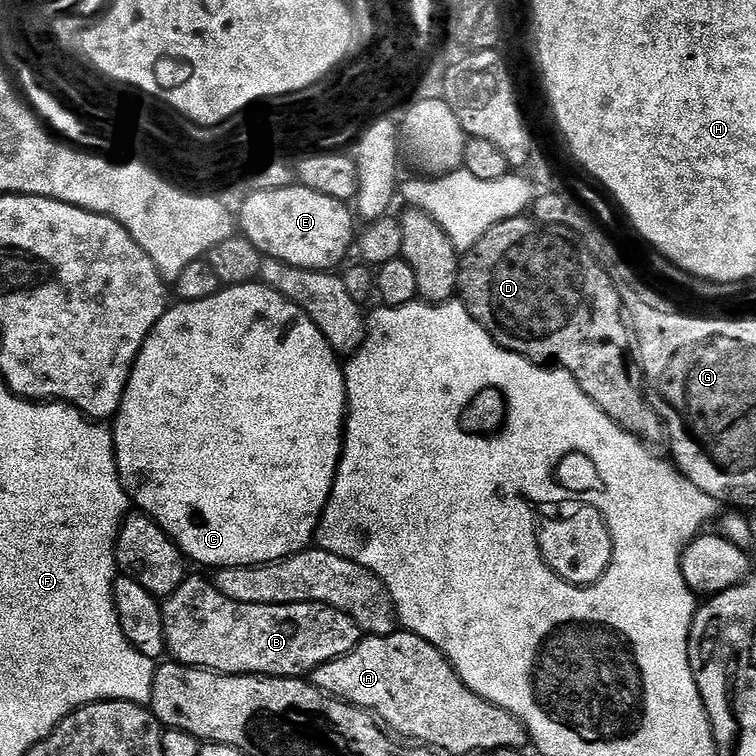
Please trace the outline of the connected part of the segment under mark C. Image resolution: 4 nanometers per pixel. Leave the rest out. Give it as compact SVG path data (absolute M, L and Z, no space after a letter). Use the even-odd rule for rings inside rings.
M263 282L221 287L202 302L176 302L150 330L132 367L120 408L114 417L112 438L116 441L116 465L128 499L149 516L170 539L176 542L189 561L205 564L211 570L234 566L256 567L285 560L313 543L320 515L334 486L340 455L344 449L344 421L348 415L348 395L341 357L326 342L322 330L294 302L267 288Z

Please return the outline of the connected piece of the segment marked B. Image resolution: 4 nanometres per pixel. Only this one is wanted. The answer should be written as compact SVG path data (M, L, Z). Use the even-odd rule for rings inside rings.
M189 575L174 590L174 594L163 601L164 633L167 651L177 664L191 668L207 668L210 672L222 672L226 676L290 676L307 677L315 668L350 654L358 646L362 633L358 622L340 608L325 604L247 604L236 602L222 594L211 579Z

